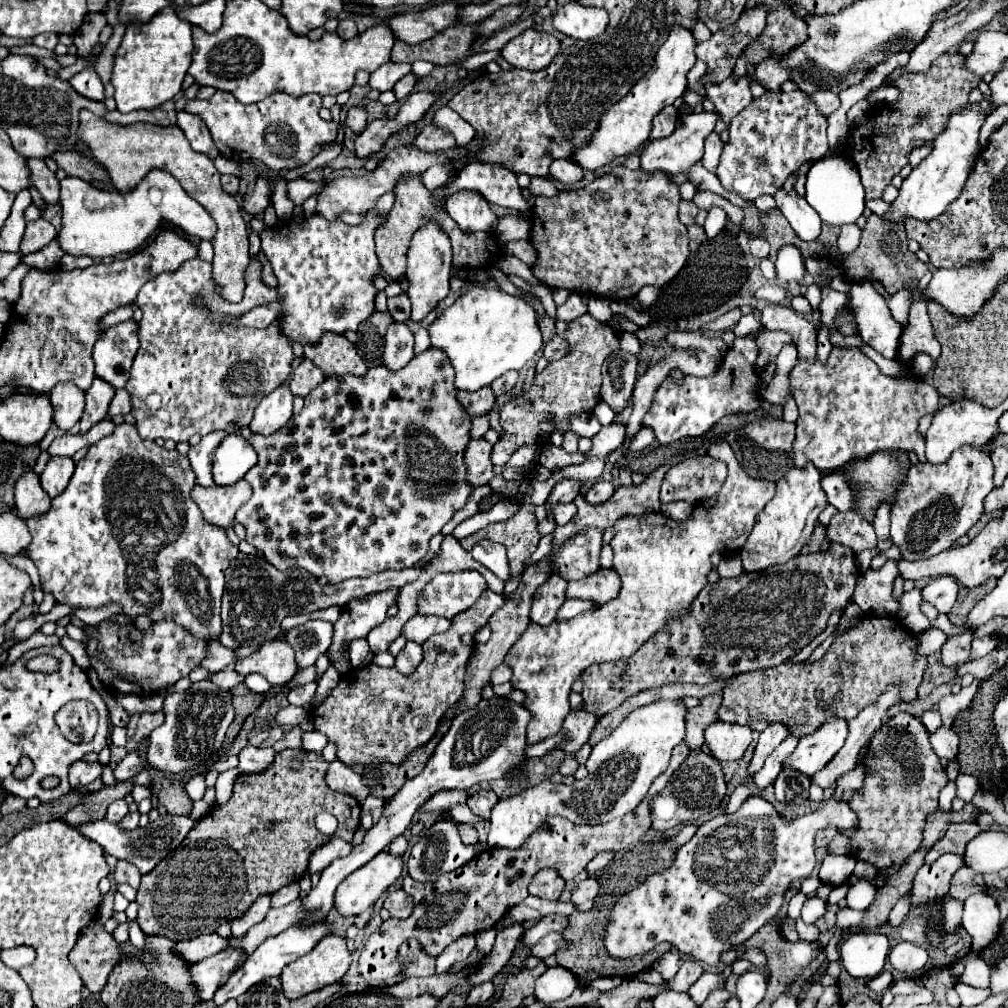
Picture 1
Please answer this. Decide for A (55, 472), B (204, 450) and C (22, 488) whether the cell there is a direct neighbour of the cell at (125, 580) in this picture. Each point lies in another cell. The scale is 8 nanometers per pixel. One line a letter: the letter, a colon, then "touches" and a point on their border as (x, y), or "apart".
A: touches (68, 483)
B: touches (192, 468)
C: touches (42, 512)

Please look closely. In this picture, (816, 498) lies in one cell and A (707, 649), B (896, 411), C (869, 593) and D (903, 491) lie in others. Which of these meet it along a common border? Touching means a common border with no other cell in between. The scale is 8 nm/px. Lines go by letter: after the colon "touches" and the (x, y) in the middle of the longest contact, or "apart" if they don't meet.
A: touches (772, 565)
B: touches (813, 464)
C: apart
D: apart

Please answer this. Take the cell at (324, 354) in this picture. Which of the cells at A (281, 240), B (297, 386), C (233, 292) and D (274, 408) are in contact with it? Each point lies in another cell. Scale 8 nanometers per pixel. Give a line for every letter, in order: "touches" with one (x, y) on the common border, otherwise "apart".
A: touches (321, 336)
B: touches (315, 365)
C: apart
D: apart

